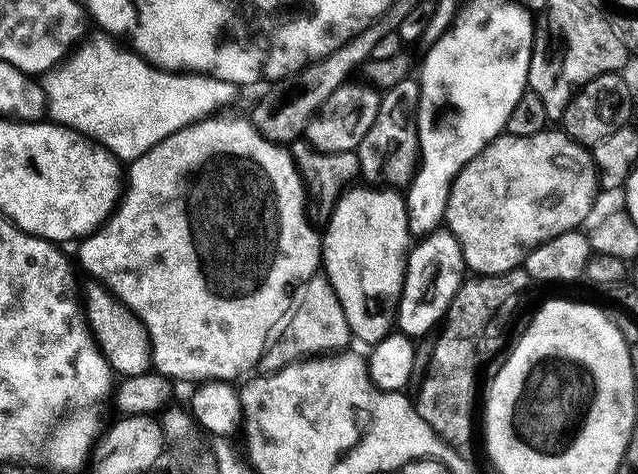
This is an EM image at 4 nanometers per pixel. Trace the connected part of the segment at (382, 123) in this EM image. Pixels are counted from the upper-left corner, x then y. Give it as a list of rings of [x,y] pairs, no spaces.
[[[414,76],[401,79],[401,83],[393,83],[393,87],[382,90],[377,119],[373,119],[373,127],[369,127],[365,139],[361,139],[357,152],[362,176],[370,182],[384,183],[389,187],[406,187],[411,184],[419,164],[419,83]]]

